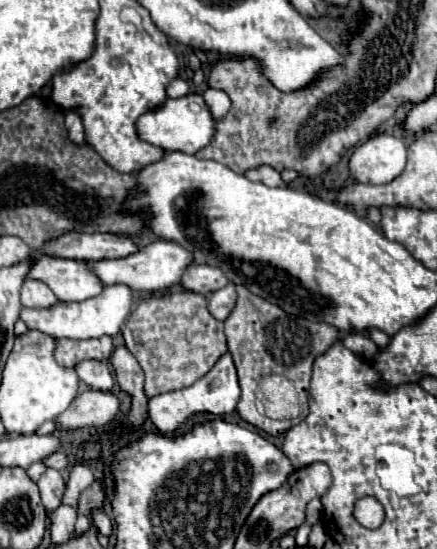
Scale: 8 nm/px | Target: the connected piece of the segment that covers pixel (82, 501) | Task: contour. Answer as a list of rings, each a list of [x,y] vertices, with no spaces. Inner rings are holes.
[[[93,482],[87,490],[81,492],[81,498],[79,498],[79,510],[77,510],[77,512],[89,516],[89,512],[91,512],[93,508],[101,508],[103,498],[105,498],[105,492],[103,492],[101,482]]]

